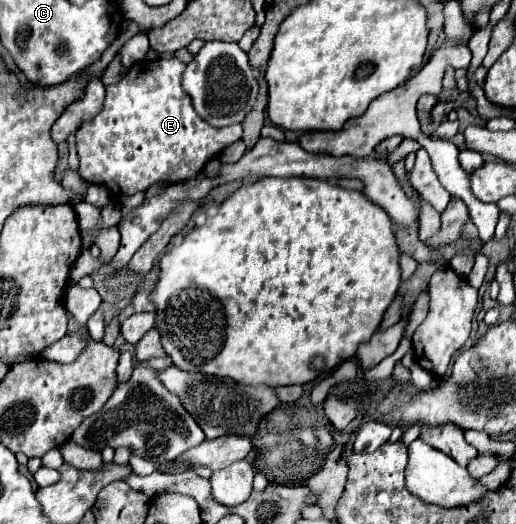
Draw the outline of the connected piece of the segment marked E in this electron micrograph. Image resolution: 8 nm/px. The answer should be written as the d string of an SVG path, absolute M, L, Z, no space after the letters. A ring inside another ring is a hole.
M176 56L160 58L160 60L156 60L156 62L140 62L140 64L132 66L120 82L106 86L106 100L104 100L104 106L102 106L100 114L96 114L94 118L86 120L86 122L78 128L78 132L76 132L76 146L78 146L78 158L80 158L80 174L82 174L82 178L84 178L86 182L106 186L106 188L116 196L116 200L118 200L120 204L124 204L124 202L126 202L128 198L132 198L134 194L146 192L152 184L176 184L176 182L184 182L184 180L188 180L188 178L196 178L196 174L200 174L200 172L204 170L206 162L210 162L210 160L216 158L226 146L230 146L232 142L236 142L236 140L242 138L242 124L232 124L232 126L228 126L228 128L214 128L214 126L210 126L208 122L204 122L204 120L194 112L194 106L192 106L192 102L190 102L190 96L188 96L188 94L184 92L184 88L182 88L182 74L184 74L184 70L186 70L186 64L184 64L182 60L178 60Z

